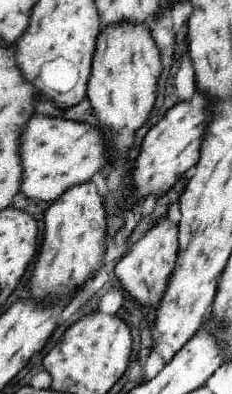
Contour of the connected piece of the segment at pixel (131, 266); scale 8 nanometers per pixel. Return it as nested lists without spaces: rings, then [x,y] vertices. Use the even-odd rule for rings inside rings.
[[[167,217],[155,223],[131,249],[129,253],[111,265],[111,275],[117,279],[123,291],[127,291],[139,305],[155,307],[165,297],[169,287],[169,279],[177,265],[177,251],[179,251],[179,229]]]

